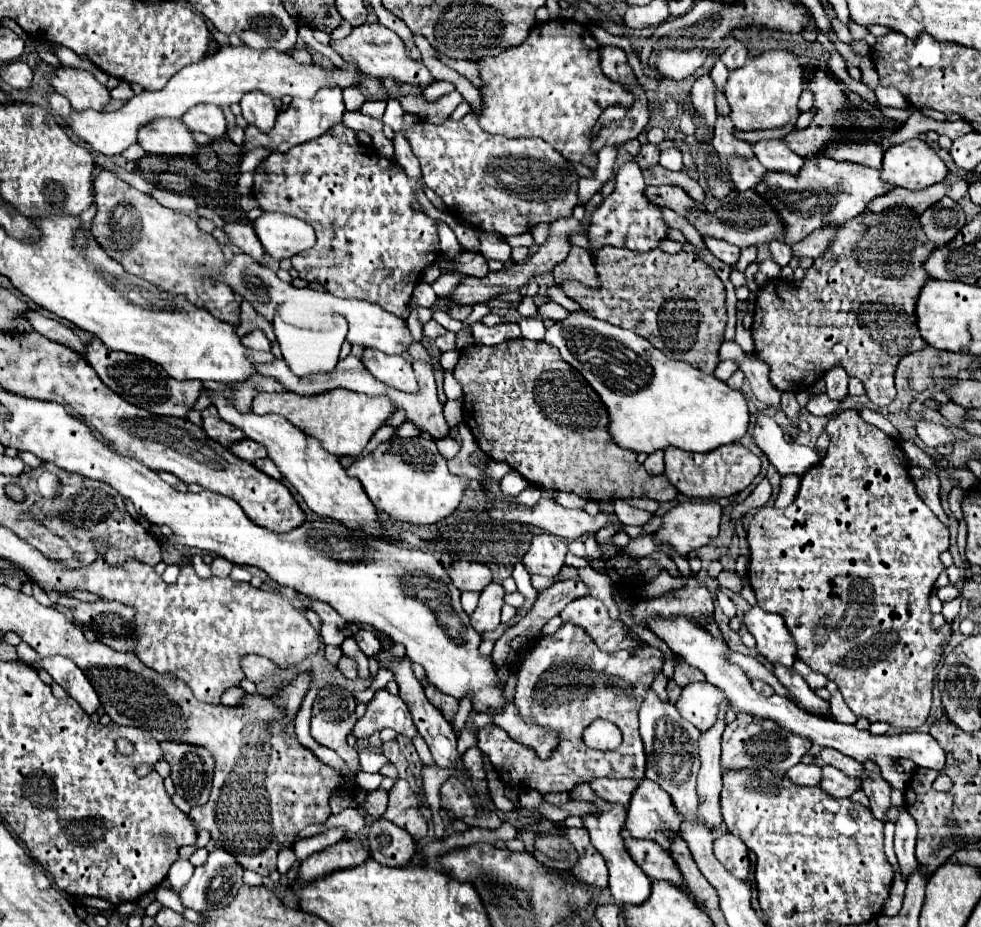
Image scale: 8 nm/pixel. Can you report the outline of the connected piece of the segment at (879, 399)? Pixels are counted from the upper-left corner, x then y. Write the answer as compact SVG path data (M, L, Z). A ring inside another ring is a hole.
M900 206L882 214L860 214L848 220L840 228L836 242L828 246L826 254L814 260L798 286L784 278L768 280L758 290L752 338L756 356L770 366L770 382L780 392L804 392L832 366L842 366L864 384L866 396L876 406L888 406L896 396L894 372L898 362L906 354L928 346L916 326L916 298L930 278L924 270L924 262L932 250L934 246L920 230L918 216Z

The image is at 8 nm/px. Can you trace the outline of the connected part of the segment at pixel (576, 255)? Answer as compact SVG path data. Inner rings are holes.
M572 246L568 258L554 266L554 284L560 286L562 280L578 280L586 286L598 286L592 254L580 246Z

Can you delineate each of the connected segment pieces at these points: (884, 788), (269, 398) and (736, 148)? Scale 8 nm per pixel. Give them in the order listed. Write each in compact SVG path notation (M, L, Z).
M862 762L864 770L866 770L866 776L860 778L862 782L862 792L870 798L870 808L872 808L872 814L878 818L878 820L886 820L886 810L890 808L890 784L882 778L880 774L880 768L874 764L874 762Z
M336 388L312 396L300 396L296 392L284 392L284 394L262 392L254 398L252 410L256 410L256 414L280 414L290 422L296 422L296 426L300 426L300 430L304 430L306 434L320 438L320 442L328 446L328 452L350 458L358 458L366 448L368 440L372 438L372 434L380 426L384 426L396 412L394 404L386 396L366 396L346 388Z
M718 116L714 129L714 140L712 140L712 148L716 150L718 158L720 158L720 164L718 164L718 170L720 172L728 172L728 160L734 158L734 156L740 156L740 158L754 158L754 152L752 152L752 144L748 142L742 142L742 140L736 140L732 136L733 123L728 116Z

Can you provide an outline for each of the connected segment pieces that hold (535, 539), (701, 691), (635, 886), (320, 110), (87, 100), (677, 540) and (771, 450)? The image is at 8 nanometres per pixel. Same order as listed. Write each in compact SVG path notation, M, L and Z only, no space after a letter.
M536 534L530 540L530 548L524 554L522 562L530 574L556 576L564 566L564 556L568 548L564 540L558 540L554 534Z
M694 682L692 686L682 688L676 708L680 710L682 718L704 732L708 726L712 726L712 722L716 722L716 714L724 698L724 692L710 682Z
M588 782L576 786L572 792L570 792L572 800L586 800L586 802L600 802L600 806L604 806L604 810L600 814L590 814L590 816L584 816L584 828L588 830L590 834L590 840L594 844L594 848L604 856L604 862L608 866L608 872L610 872L610 892L612 892L612 898L614 902L624 910L626 906L638 906L642 902L646 902L650 898L650 890L652 890L652 882L650 878L640 870L640 866L630 858L626 846L624 846L624 838L622 838L622 826L624 826L624 818L626 818L626 808L622 808L620 804L610 804L610 802L604 802L602 798L598 798Z
M330 86L320 88L316 92L316 96L310 98L310 100L292 98L288 110L284 110L284 112L278 114L276 126L274 126L272 132L262 134L262 132L256 130L256 126L248 126L246 128L246 132L244 132L244 148L250 150L250 148L256 148L256 146L266 146L272 152L286 152L292 146L308 142L308 140L314 140L314 138L326 134L332 126L340 124L344 110L346 108L344 108L344 102L342 102L342 90L338 86L334 86L334 88L330 88Z
M58 68L50 76L52 88L70 100L74 110L102 110L110 102L110 90L90 72L76 68Z
M690 500L664 514L664 526L654 532L658 544L670 544L678 554L710 544L718 536L722 506L714 500Z
M768 416L758 418L752 434L754 442L762 448L762 452L768 456L768 460L776 466L780 474L802 476L820 462L820 456L814 448L802 446L798 442L786 442L780 426Z

